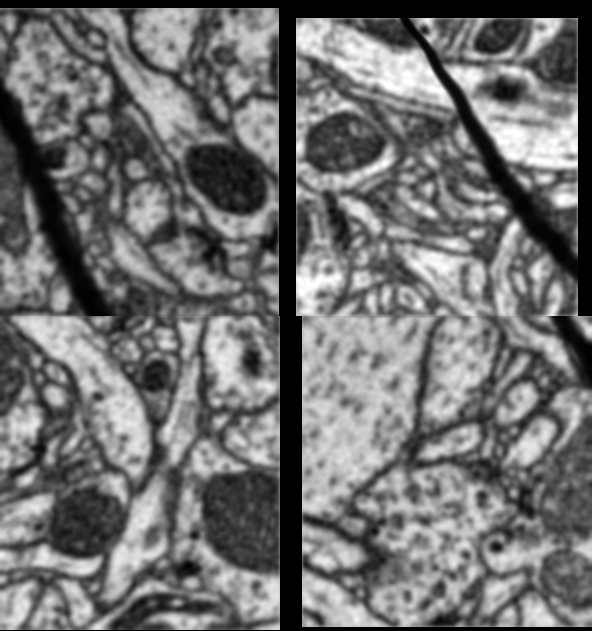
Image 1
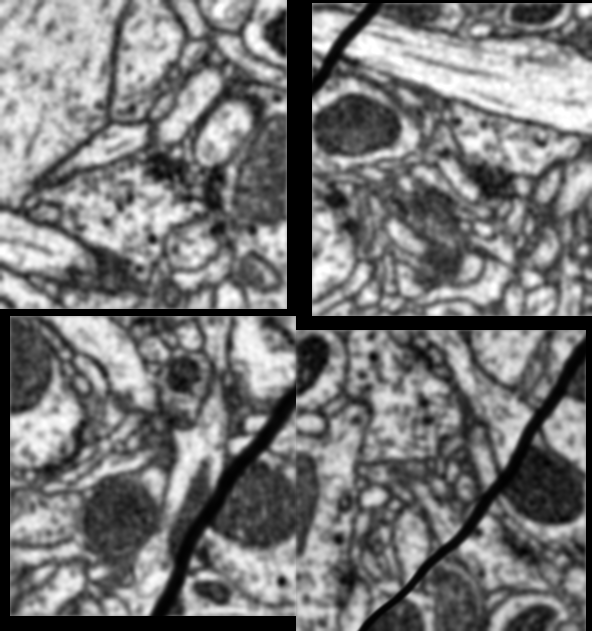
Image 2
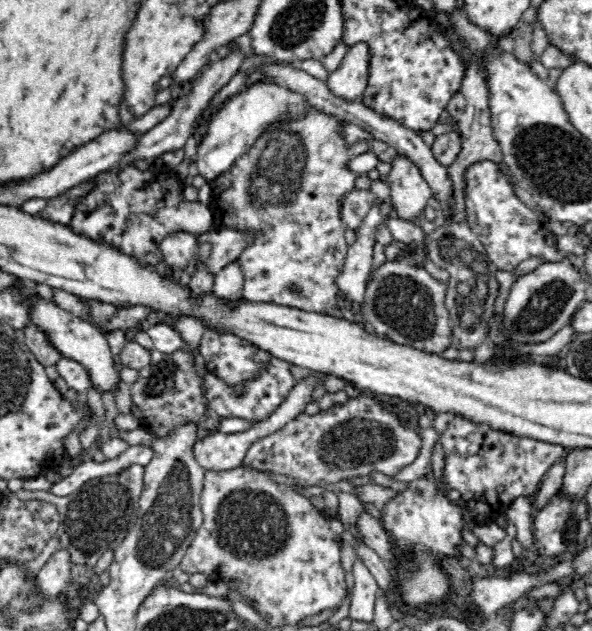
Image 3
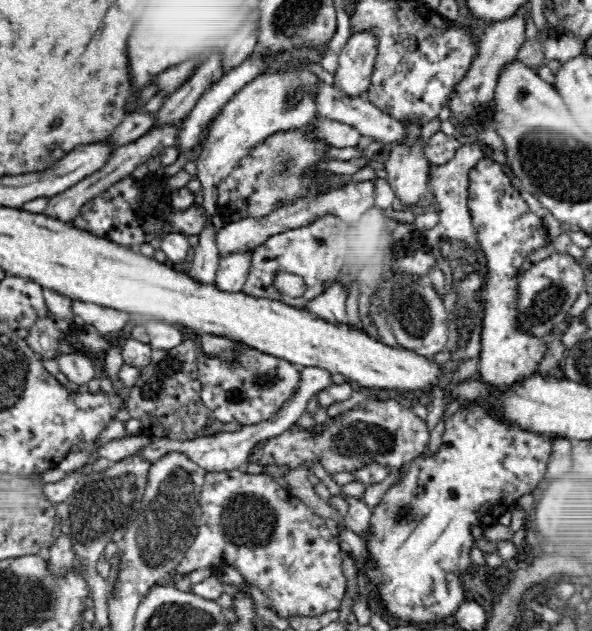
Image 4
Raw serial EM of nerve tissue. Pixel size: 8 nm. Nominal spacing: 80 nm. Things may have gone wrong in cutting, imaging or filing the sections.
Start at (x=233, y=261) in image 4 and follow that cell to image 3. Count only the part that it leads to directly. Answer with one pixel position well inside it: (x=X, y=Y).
(x=227, y=286)

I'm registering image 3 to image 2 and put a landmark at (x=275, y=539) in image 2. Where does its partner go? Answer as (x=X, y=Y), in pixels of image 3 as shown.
(x=277, y=563)

